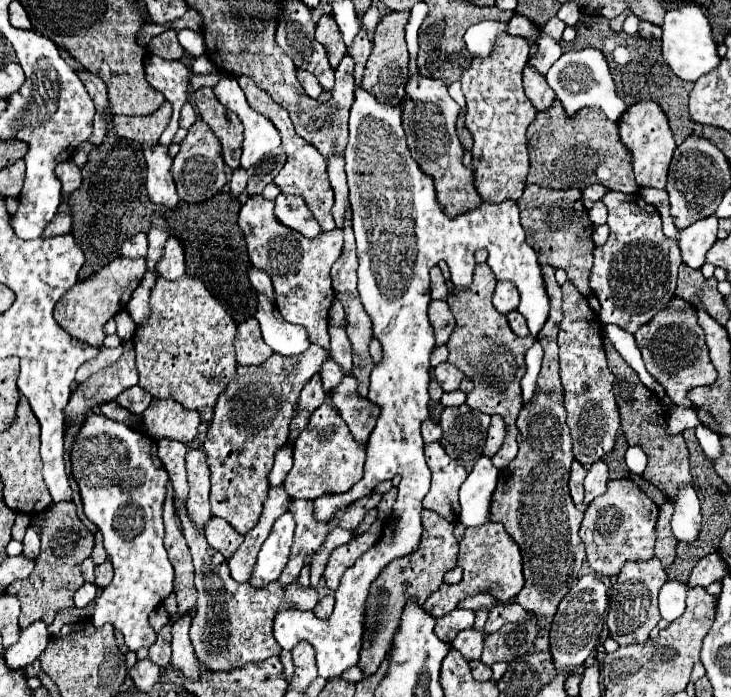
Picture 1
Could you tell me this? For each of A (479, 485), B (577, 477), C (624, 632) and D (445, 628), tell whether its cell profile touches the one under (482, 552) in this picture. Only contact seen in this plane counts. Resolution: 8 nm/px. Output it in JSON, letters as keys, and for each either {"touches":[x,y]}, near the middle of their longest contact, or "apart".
{"A":{"touches":[478,525]},"B":"apart","C":"apart","D":{"touches":[447,612]}}

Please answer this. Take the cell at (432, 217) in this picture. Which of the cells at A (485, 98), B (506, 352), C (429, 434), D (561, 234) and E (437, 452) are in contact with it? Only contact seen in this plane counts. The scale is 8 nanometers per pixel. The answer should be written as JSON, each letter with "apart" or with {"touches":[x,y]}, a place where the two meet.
{"A":{"touches":[499,202]},"B":{"touches":[471,282]},"C":{"touches":[420,430]},"D":{"touches":[525,234]},"E":{"touches":[430,477]}}

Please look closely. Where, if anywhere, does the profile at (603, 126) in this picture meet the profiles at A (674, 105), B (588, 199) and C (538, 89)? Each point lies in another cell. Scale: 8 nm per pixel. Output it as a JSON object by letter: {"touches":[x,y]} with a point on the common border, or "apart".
{"A":"apart","B":{"touches":[598,184]},"C":{"touches":[548,107]}}

